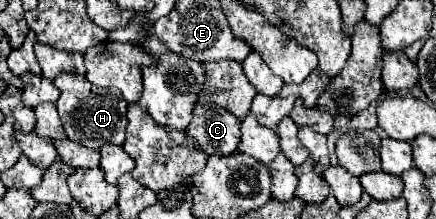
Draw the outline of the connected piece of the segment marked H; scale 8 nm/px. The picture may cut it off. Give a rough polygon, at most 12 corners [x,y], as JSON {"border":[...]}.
{"border":[[58,75],[56,101],[68,139],[90,149],[122,145],[118,89]]}

